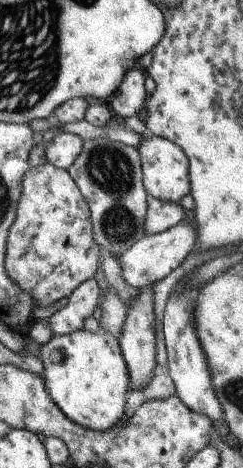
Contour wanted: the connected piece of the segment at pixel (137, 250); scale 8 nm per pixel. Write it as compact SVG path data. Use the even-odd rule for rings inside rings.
M181 220L165 231L147 234L139 238L131 247L120 253L116 259L121 268L122 278L129 286L139 290L145 286L151 286L156 281L169 275L193 251L195 245L195 227L191 227L185 220Z

